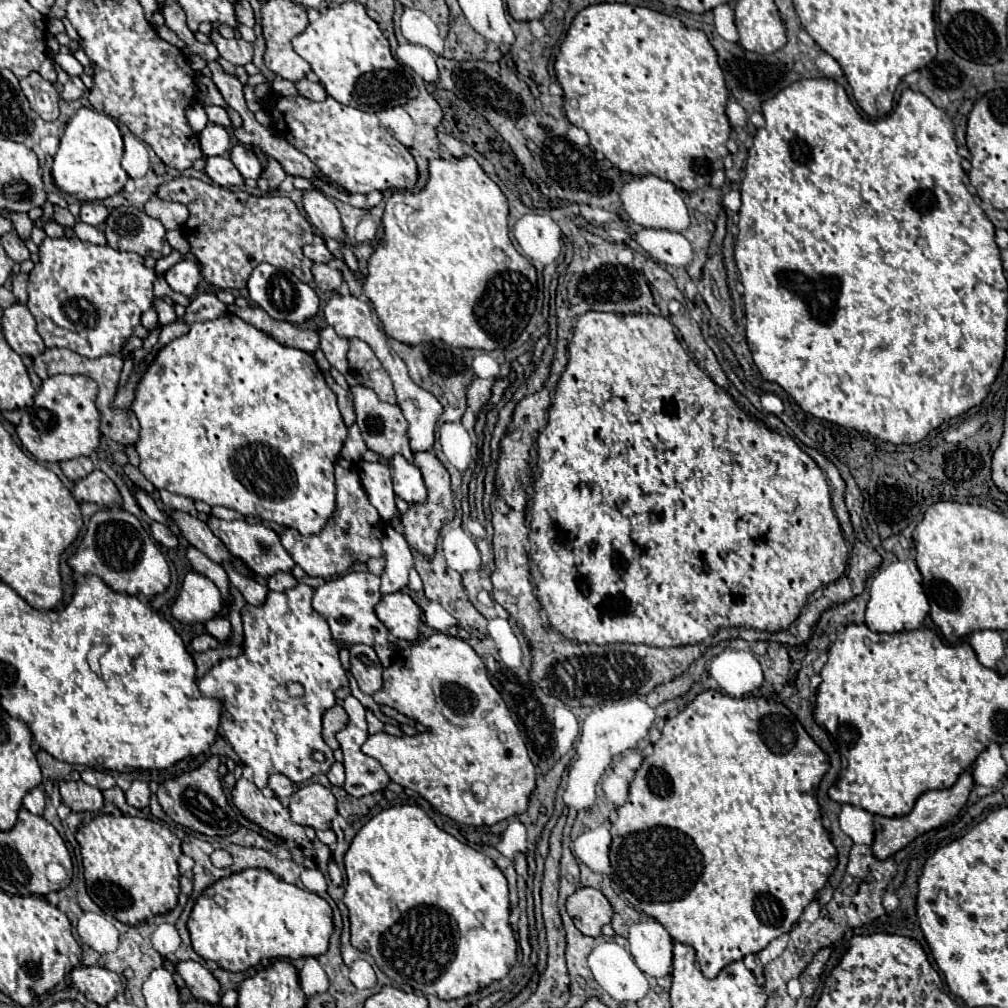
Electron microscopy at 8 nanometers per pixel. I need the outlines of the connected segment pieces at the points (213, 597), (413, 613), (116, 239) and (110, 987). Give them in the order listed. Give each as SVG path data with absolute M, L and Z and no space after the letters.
M187 572L173 606L173 616L181 622L207 622L223 610L223 596L207 576Z
M405 592L385 594L375 608L379 620L389 628L395 638L417 640L421 626L421 608Z
M133 206L113 208L103 230L109 246L115 250L135 252L143 258L151 254L157 260L171 254L165 226Z
M77 966L71 970L71 980L87 1000L99 1006L111 1002L121 990L121 978L101 966Z

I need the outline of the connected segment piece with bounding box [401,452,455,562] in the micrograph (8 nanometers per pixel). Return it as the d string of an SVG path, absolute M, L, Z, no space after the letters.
M419 452L415 454L415 466L421 470L425 486L427 486L427 502L425 504L411 504L409 512L401 516L401 522L405 526L405 540L411 550L419 552L425 560L433 560L435 556L435 546L437 546L437 536L439 530L453 520L455 516L455 506L453 506L453 492L451 492L451 480L447 468L435 458L433 452Z

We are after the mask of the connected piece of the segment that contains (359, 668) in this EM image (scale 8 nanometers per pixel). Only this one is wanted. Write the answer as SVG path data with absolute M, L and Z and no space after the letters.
M355 644L349 648L349 654L351 654L351 674L355 676L361 692L371 696L377 690L381 690L383 666L375 650L365 644Z

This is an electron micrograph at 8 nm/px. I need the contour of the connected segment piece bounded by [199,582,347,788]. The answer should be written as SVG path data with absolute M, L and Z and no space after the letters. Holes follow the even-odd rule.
M297 584L285 592L269 592L267 602L263 606L249 606L243 608L243 656L225 658L217 666L213 666L201 680L199 690L205 696L219 698L223 702L223 716L221 716L221 730L223 738L233 746L239 754L241 762L253 768L255 776L253 782L257 788L267 786L267 778L271 774L285 774L293 782L305 782L315 774L327 774L333 766L333 750L321 738L321 718L327 708L335 704L335 692L347 686L345 670L339 662L337 644L331 638L331 630L323 616L319 616L313 606L313 588L307 584ZM289 682L299 682L303 686L301 698L291 698L287 692ZM321 750L327 760L319 764L313 760L313 752Z

